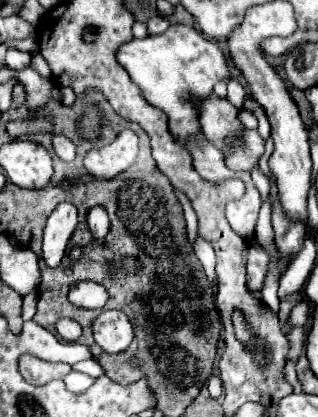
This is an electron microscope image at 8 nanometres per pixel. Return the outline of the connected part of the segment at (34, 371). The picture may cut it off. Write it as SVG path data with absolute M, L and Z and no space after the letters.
M30 354L20 358L20 374L30 384L46 384L50 380L64 380L70 374L70 370L72 368L66 363L47 362Z

